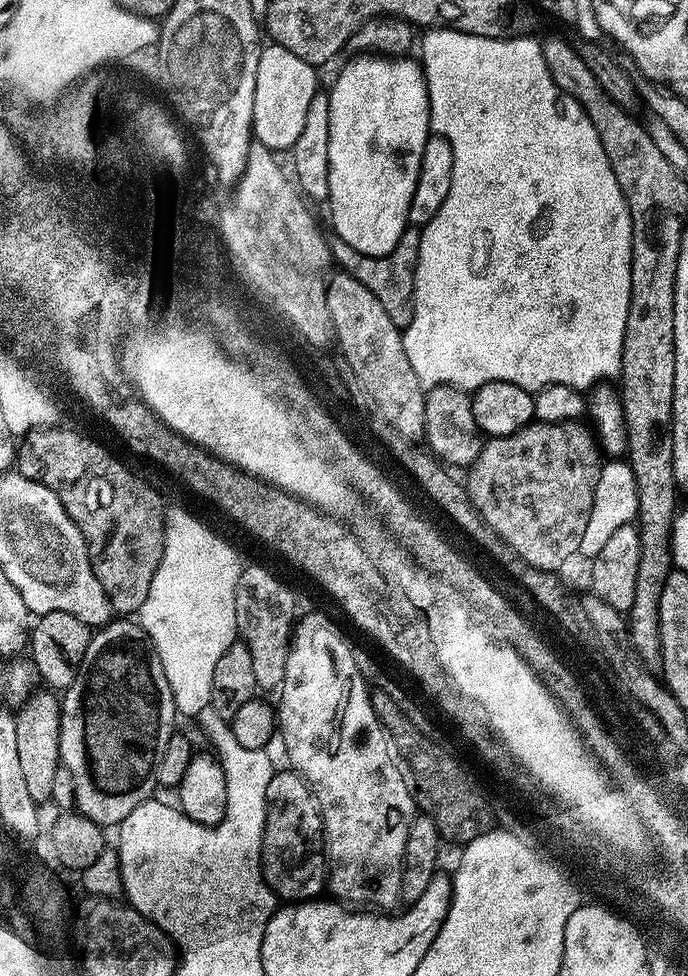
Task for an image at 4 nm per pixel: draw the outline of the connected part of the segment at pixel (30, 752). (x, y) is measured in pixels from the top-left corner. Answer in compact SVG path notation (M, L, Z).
M52 690L44 692L33 691L27 701L25 712L15 713L17 736L18 736L18 766L22 766L22 775L26 781L26 791L37 806L46 805L52 798L52 787L54 786L54 774L57 768L61 767L60 762L60 705L57 693Z

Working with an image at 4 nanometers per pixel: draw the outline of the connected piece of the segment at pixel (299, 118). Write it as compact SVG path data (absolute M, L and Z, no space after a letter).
M269 43L261 47L254 86L254 118L252 130L255 139L273 150L290 150L298 142L312 99L318 95L317 69L302 62L298 54L290 54L280 44Z

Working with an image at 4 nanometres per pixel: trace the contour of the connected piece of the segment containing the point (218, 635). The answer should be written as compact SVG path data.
M168 508L164 517L164 552L160 565L150 582L150 594L140 607L138 623L150 641L155 659L164 671L166 682L172 691L172 701L181 717L199 717L203 708L209 707L210 682L218 658L237 639L234 618L234 594L242 561L240 556L220 536L215 536L196 516L184 508Z

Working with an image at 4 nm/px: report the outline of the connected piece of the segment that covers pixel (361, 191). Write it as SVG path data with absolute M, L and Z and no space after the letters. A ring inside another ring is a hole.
M356 54L353 59L336 76L332 84L332 92L327 93L328 113L330 114L330 146L328 161L330 162L330 190L326 201L332 207L332 228L337 232L339 243L348 244L363 256L389 256L405 239L404 228L409 227L408 211L414 198L414 186L418 182L418 174L422 166L422 150L430 135L430 106L428 105L428 83L424 77L423 67L415 59L393 58L391 55Z

